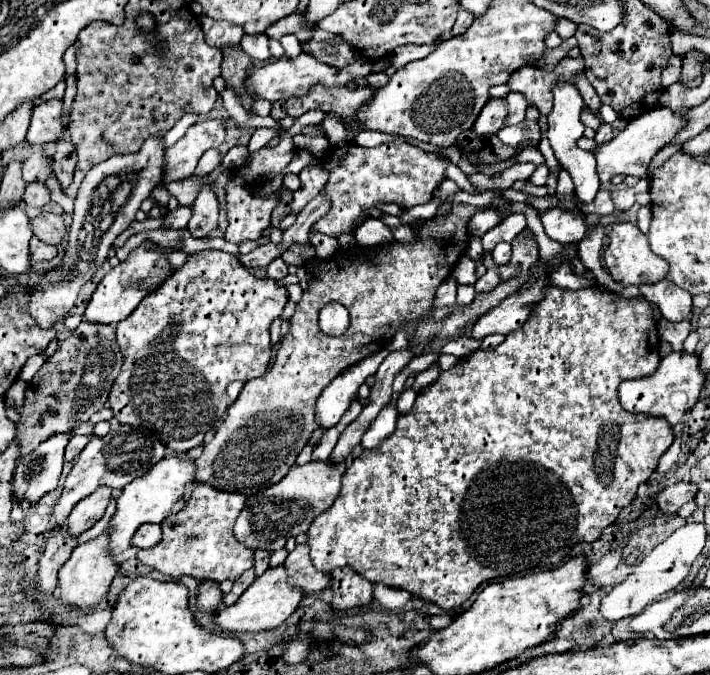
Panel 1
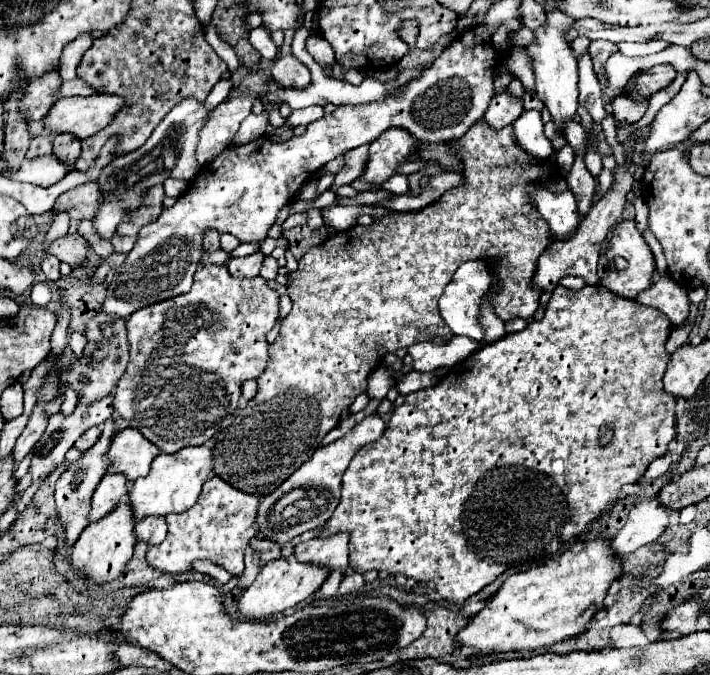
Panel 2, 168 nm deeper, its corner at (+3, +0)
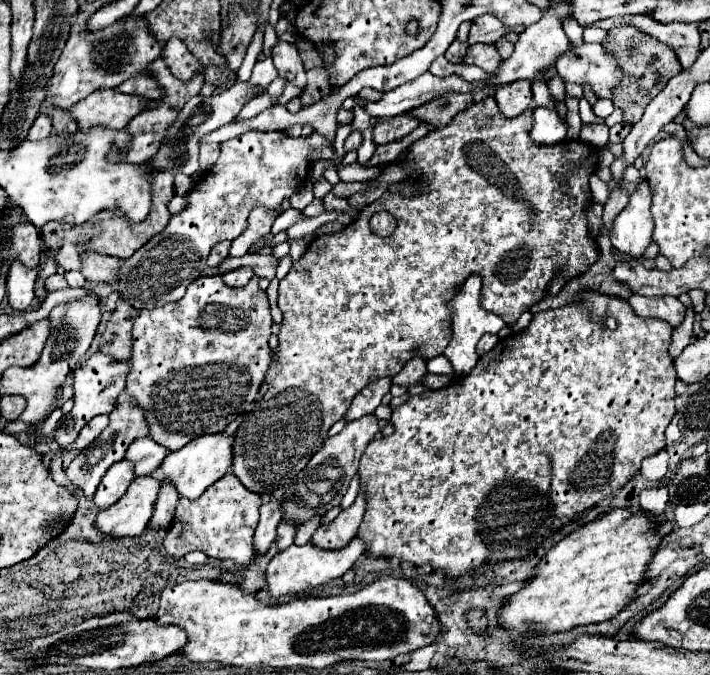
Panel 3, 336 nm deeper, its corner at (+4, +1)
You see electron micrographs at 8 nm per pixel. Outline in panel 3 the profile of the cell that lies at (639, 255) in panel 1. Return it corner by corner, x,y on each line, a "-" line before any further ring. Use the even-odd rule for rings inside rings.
641,181
629,199
629,205
615,217
611,243
617,251
635,259
643,257
653,233
653,217
649,207
651,189
645,181

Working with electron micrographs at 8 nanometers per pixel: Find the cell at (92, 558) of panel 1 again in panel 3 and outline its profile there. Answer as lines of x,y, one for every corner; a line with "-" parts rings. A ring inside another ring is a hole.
151,475
137,477
115,505
99,511
93,523
95,529
113,539
139,537
151,519
157,493
157,479
153,479

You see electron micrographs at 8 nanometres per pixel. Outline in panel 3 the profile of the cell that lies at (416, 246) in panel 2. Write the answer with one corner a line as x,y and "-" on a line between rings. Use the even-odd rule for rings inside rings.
485,97
477,103
473,103
471,107
467,107
465,111
461,111
447,127
433,129
429,135
415,141
407,151
407,157
413,159
413,165
407,169
407,179
423,179
429,185
427,191
417,193
415,197
383,193
375,203
367,205
351,225
343,227
337,233
321,235
321,237
313,239
311,245
307,247
307,251
303,253
303,257
299,261
295,261
291,271
279,281
277,303
279,303
279,309
283,311
283,323
281,323
281,333
279,333
279,345
271,355
271,365
269,365
267,379
265,379
269,385
269,391
265,393
263,401
257,403
255,409
247,413
247,419
235,431
235,441
233,441
231,473
249,491
259,493
259,495
261,493
273,495
277,489
285,487
309,463
309,459
321,449
331,425
337,423
339,419
343,419
343,415
351,407
351,401
365,385
369,385
371,381
377,381
381,377
387,377
387,375
393,377
395,373
401,371
401,367
415,353
421,355
423,359
433,359
433,357
441,355
451,339
451,313
447,311
447,301
457,291
457,287
463,283
463,279
467,279
471,273
477,273
483,279
481,307
485,307
489,313
499,315
509,327
513,327
521,313
529,311
531,305
541,301
547,293
556,295
567,279
585,273
587,267
597,259
599,249
597,249
595,239
589,235
587,219
585,219
585,211
591,203
587,181
589,181
589,175
595,173
595,169
597,169
597,149
583,141
561,141
551,147
535,145
529,139
529,129
531,129
531,121
533,121
531,115
533,115
533,107
513,119
505,119
497,109
495,99
-
377,211
387,211
397,219
397,229
389,237
377,237
369,229
369,219

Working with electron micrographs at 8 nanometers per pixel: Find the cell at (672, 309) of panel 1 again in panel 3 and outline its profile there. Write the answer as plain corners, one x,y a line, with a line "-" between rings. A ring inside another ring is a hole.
633,293
629,297
629,303
633,307
633,311
641,317
659,317
665,319
667,323
671,323
673,327
677,327
679,323
683,323
685,319
685,305
673,297
673,295
663,295
663,297
643,297

